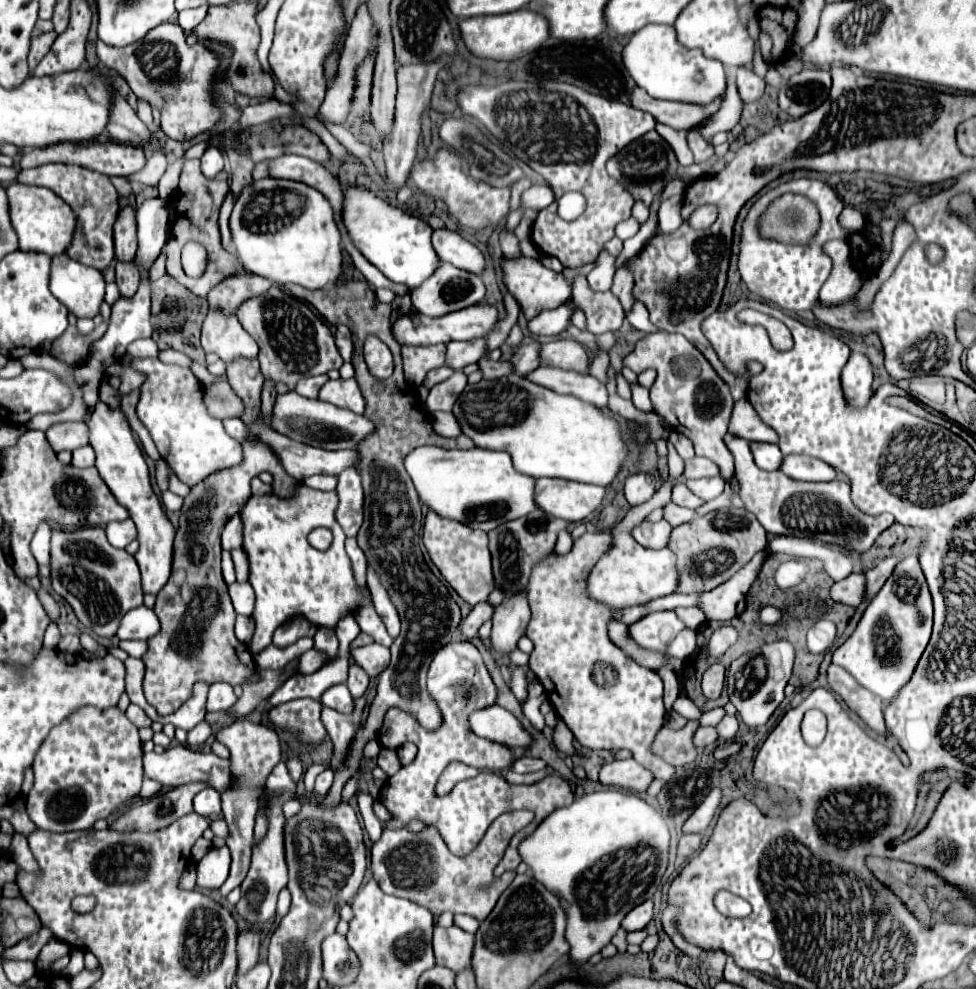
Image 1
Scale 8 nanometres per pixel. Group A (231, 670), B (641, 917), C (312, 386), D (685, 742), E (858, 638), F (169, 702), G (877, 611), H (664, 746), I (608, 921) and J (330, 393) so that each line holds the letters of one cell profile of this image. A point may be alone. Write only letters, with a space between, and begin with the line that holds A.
A F
B
C
D H
E G
I
J

